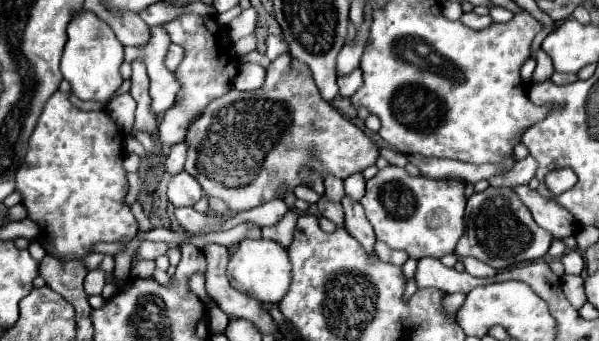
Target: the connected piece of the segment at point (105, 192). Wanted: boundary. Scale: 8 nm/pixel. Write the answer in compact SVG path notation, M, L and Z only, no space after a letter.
M56 91L48 101L38 119L38 125L30 137L30 149L24 157L22 167L16 173L16 191L24 197L28 219L38 223L54 239L56 251L62 259L80 259L98 241L118 241L120 237L136 235L138 225L130 207L124 205L126 197L126 171L122 169L122 141L124 135L118 131L112 117L102 111L80 111L70 103L70 93Z

